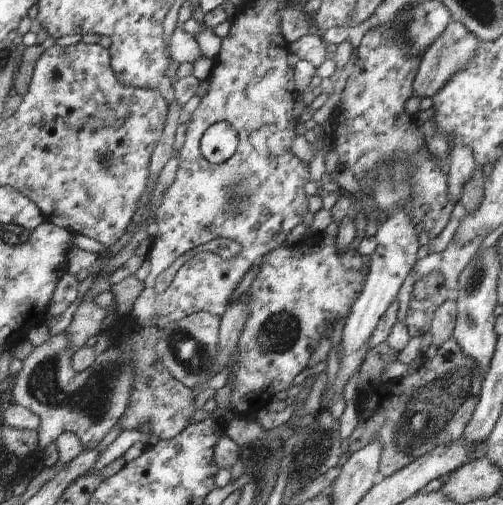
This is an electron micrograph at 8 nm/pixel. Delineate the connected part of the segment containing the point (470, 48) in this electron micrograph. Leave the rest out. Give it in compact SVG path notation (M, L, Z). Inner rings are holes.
M451 20L438 40L435 40L434 44L423 54L413 80L412 95L422 99L432 98L448 82L450 75L461 69L470 60L478 48L479 42L480 40L468 32L463 24Z

